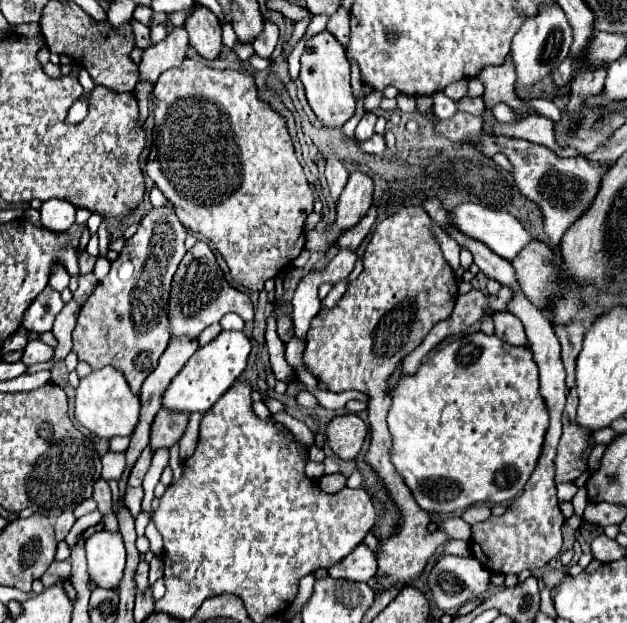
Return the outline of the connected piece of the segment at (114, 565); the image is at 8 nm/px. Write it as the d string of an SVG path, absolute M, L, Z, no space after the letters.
M105 530L95 532L91 538L87 538L85 550L91 582L99 588L117 590L125 568L125 548L121 534L111 534Z

